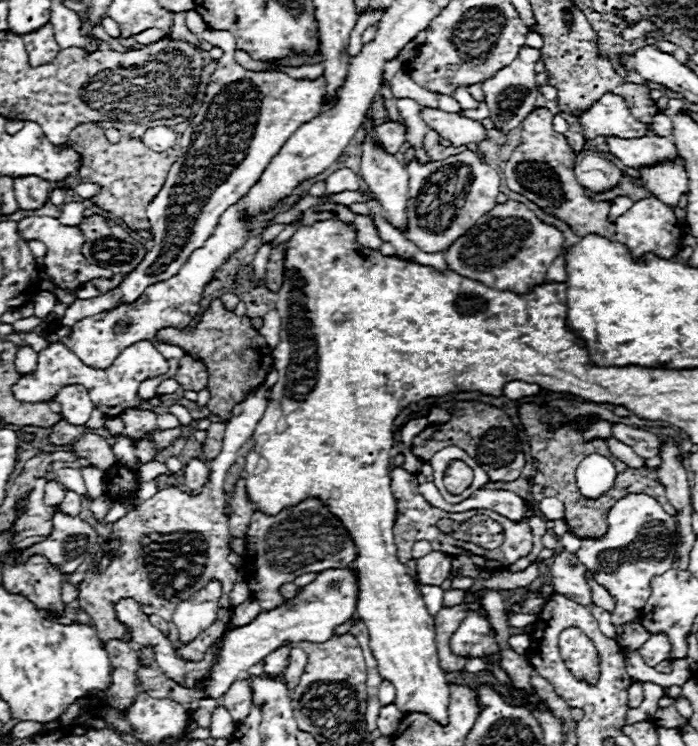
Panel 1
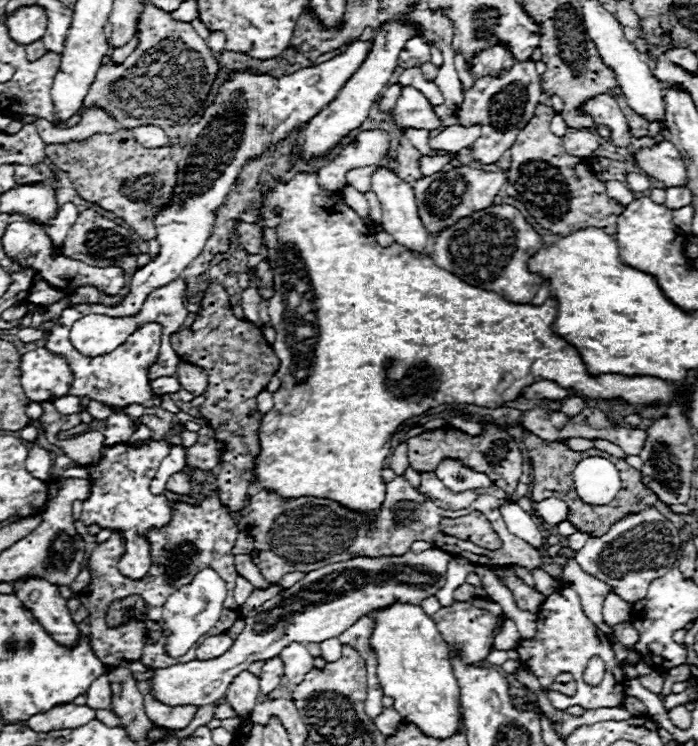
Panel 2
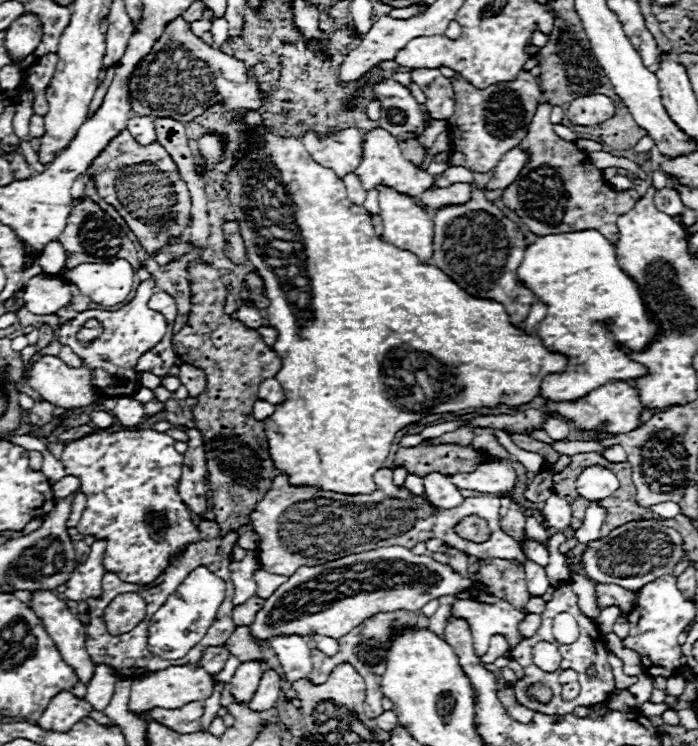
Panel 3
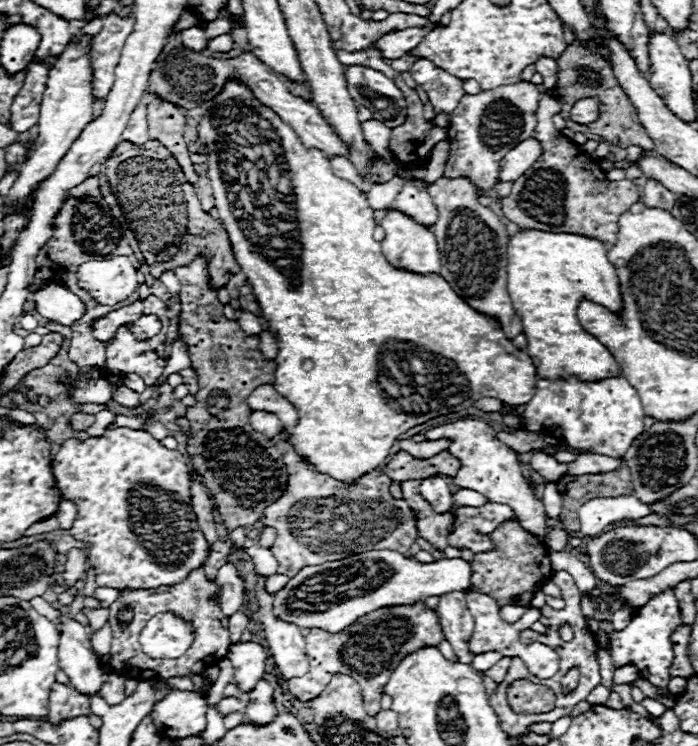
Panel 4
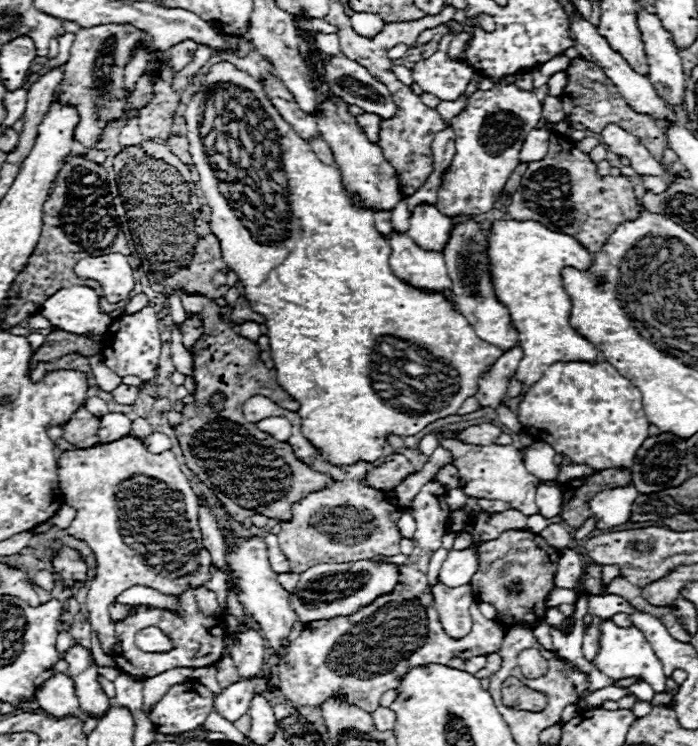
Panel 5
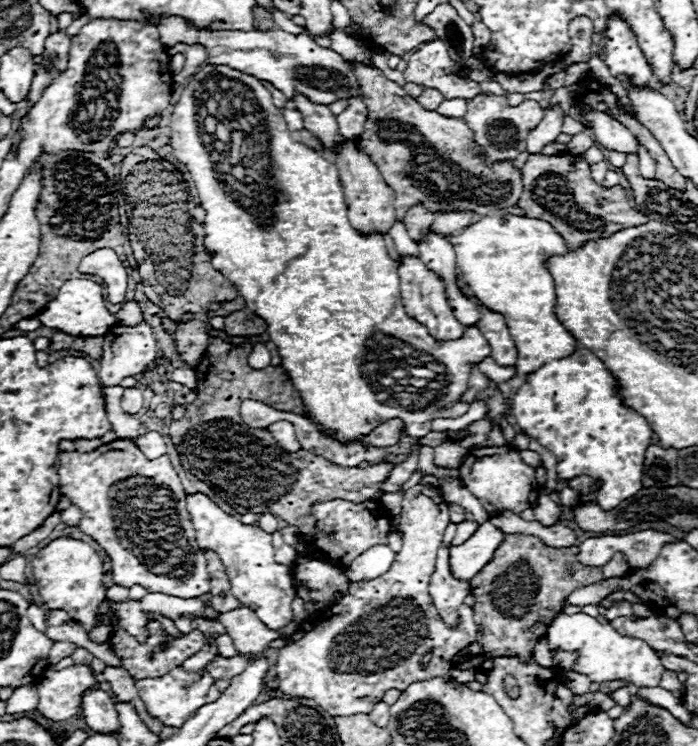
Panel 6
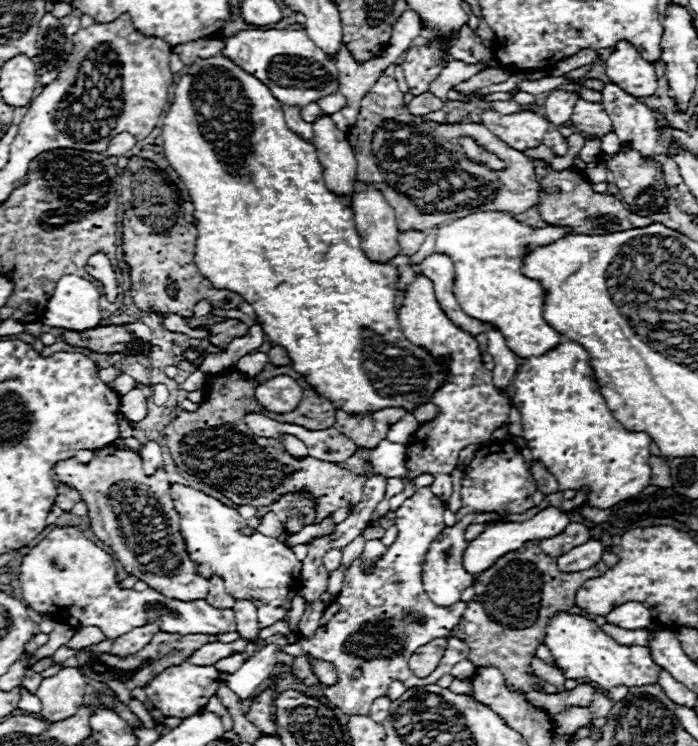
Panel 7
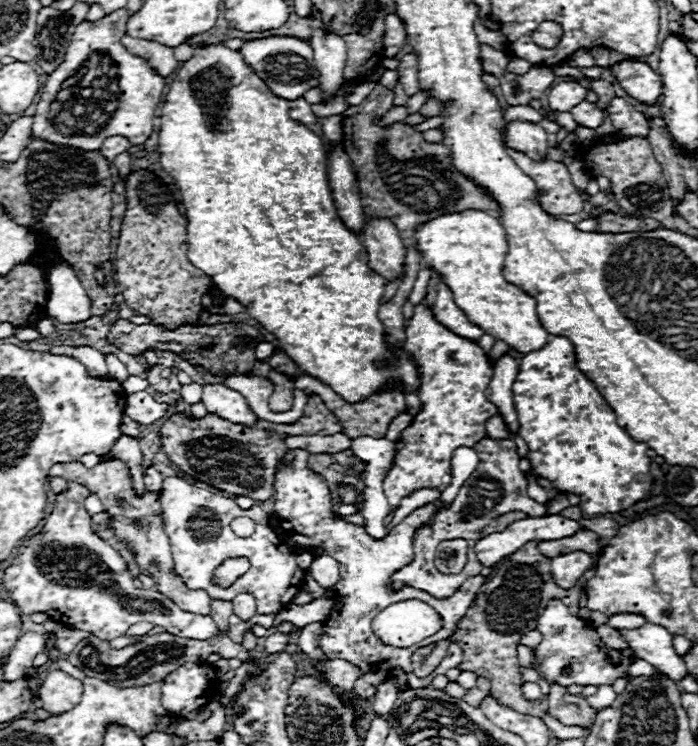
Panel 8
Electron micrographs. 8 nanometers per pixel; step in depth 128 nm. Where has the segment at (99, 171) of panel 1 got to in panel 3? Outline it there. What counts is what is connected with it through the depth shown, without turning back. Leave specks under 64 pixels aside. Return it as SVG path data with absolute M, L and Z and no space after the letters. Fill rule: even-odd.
M122 130L92 162L88 174L94 176L98 194L120 212L120 216L126 220L126 224L150 256L154 256L156 250L162 250L172 236L182 236L190 226L190 192L178 174L178 166L174 164L166 148L162 148L158 142L140 146L138 142L134 142L128 130ZM142 180L152 182L142 184Z

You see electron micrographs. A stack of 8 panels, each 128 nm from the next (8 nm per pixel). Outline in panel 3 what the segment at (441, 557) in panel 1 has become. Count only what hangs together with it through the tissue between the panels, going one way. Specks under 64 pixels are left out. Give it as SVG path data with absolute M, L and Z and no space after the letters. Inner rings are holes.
M384 546L354 556L344 556L336 562L298 568L288 582L266 598L254 624L250 626L250 632L260 640L268 640L278 634L322 634L338 640L362 624L362 620L378 612L416 612L434 598L456 596L468 588L472 588L472 580L456 572L452 566L440 564L426 554L418 556L402 546ZM190 664L188 666L170 666L166 670L160 670L154 674L144 674L140 678L132 680L128 710L132 714L144 714L158 706L180 708L188 702L206 700L206 698L210 698L210 694L212 694L212 680L210 680L210 674L202 666L190 666Z

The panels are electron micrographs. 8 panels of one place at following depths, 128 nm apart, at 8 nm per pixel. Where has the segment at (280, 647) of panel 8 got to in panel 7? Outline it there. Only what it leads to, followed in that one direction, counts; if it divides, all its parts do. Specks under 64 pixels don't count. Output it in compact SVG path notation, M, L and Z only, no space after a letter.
M266 644L260 652L248 658L234 674L226 676L226 686L234 690L234 694L238 694L242 700L256 696L258 686L272 676L278 652L280 648L276 644Z

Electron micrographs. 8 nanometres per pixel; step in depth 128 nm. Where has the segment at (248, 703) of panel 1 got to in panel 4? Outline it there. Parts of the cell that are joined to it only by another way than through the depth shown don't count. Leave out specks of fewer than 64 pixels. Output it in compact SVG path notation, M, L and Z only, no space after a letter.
M258 642L232 644L226 658L234 666L234 680L242 692L250 692L264 676L264 648Z

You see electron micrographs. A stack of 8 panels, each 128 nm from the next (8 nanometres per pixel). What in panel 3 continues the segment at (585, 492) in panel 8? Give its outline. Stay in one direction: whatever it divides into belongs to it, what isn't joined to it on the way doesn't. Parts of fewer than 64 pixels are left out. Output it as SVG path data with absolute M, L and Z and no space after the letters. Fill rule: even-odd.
M608 382L592 392L588 392L586 396L578 398L578 400L564 400L564 402L552 402L546 400L546 414L552 416L554 412L558 412L560 416L564 416L566 420L572 420L574 426L582 432L594 432L594 434L626 434L632 432L634 428L640 426L640 414L642 414L642 404L638 398L636 388L628 386L626 382ZM662 502L662 504L656 504L652 510L660 516L660 518L672 518L672 516L678 516L680 514L680 510L678 510L680 506L676 504L676 502ZM590 504L586 508L586 518L582 522L582 526L576 530L576 538L578 542L582 544L588 544L588 542L594 542L600 538L600 528L604 524L604 518L606 518L606 510L598 504Z

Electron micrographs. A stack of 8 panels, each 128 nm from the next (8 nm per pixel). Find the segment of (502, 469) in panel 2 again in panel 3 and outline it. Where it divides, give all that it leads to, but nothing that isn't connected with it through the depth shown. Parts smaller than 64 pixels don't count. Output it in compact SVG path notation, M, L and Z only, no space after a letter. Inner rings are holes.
M418 444L414 448L398 448L398 452L394 454L394 466L402 466L408 474L418 476L426 476L430 472L446 476L454 472L474 472L478 462L480 456L472 448L456 444ZM502 498L502 502L500 502L500 528L508 536L512 536L514 540L522 542L524 540L524 522L526 522L526 518L518 510L518 506L514 502L510 502L508 498Z

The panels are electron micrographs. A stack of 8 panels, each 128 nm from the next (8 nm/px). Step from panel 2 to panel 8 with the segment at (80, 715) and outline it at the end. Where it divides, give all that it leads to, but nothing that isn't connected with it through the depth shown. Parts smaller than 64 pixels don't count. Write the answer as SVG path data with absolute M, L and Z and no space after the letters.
M50 670L38 688L38 698L44 702L44 710L52 716L62 714L80 704L82 682L62 670Z

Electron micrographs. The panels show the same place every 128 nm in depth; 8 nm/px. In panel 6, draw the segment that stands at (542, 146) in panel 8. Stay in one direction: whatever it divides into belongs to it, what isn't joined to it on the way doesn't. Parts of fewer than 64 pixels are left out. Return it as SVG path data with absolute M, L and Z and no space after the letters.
M484 94L468 102L468 112L464 116L464 122L474 130L476 142L488 152L488 162L490 162L490 156L496 160L514 160L520 152L524 152L526 136L540 124L542 116L544 108L534 100L524 100L520 106L512 108L508 106L506 96Z

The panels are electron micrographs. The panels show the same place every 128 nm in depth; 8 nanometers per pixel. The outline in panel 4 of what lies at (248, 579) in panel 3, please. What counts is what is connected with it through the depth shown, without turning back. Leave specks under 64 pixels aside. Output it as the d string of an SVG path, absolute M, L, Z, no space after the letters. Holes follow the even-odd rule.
M252 546L252 548L248 548L248 554L252 556L256 574L266 574L266 576L270 576L270 574L276 572L276 568L278 568L278 560L276 560L274 554L270 552L270 548ZM226 564L218 572L218 582L216 582L222 592L220 592L220 608L226 616L232 616L240 610L244 602L244 580L238 576L238 568L234 564Z

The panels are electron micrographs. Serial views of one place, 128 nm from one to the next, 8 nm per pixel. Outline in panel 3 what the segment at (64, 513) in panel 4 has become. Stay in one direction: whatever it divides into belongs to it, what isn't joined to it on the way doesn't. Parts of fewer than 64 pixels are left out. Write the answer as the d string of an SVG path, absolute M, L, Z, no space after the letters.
M78 491L72 504L70 516L66 522L66 526L68 528L77 526L85 506L86 496L82 492Z

